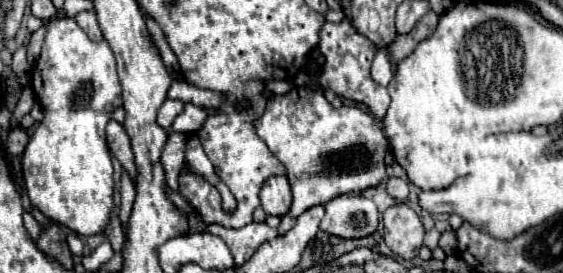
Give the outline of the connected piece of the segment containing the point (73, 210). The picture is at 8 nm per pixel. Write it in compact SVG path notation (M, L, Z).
M72 18L48 24L40 58L32 70L32 86L44 108L44 120L22 154L30 202L76 234L98 234L114 212L114 168L104 128L112 110L122 106L110 44L90 40Z

